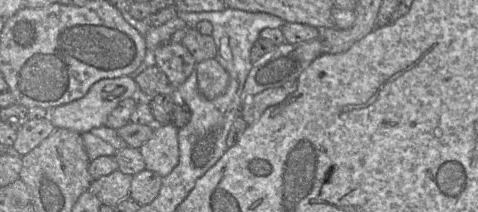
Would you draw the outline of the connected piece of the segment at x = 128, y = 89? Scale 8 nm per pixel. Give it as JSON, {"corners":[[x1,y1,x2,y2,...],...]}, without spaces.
{"corners":[[129,76,105,78,94,83,82,98,46,110,48,111,48,119,55,128,66,128,83,134,93,128,103,126,112,110,127,98,138,98,138,86,135,79]]}

